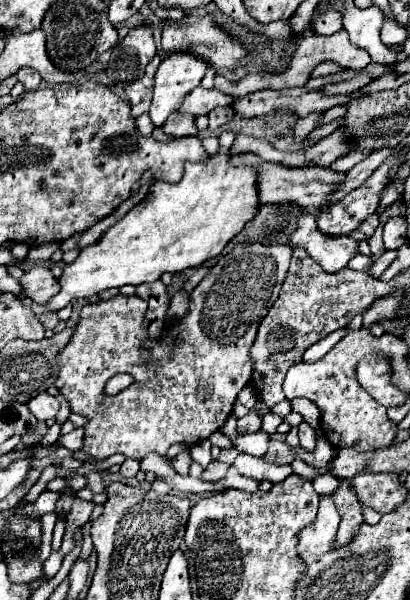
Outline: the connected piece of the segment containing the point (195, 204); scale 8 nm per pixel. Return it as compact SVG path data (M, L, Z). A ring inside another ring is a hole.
M234 131L220 133L218 153L202 163L184 163L184 175L178 183L154 181L140 205L130 209L98 243L84 247L76 261L64 267L58 279L60 293L44 307L56 313L74 297L92 297L110 287L152 283L162 273L200 267L204 261L218 257L226 243L260 211L258 171L252 165L230 165L234 139ZM176 241L188 241L188 245L176 245Z

